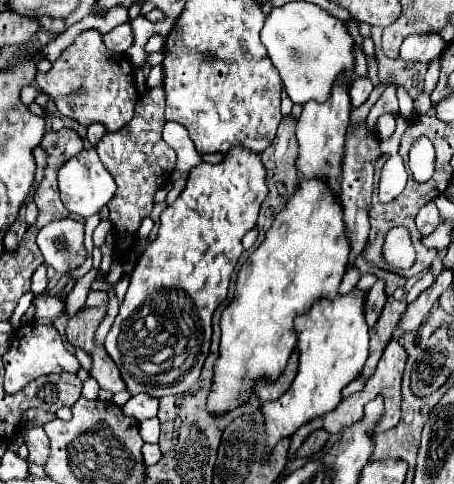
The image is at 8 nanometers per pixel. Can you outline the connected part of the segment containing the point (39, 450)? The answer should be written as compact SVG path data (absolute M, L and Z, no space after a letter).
M41 426L25 432L25 444L29 448L27 462L31 462L31 464L45 464L47 462L47 458L49 458L49 438L43 432Z

